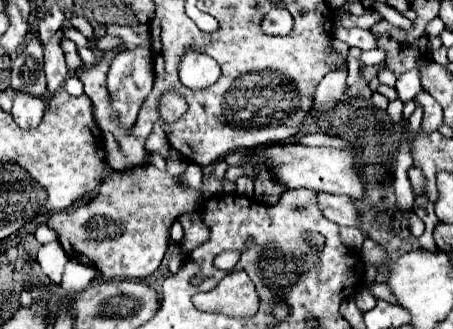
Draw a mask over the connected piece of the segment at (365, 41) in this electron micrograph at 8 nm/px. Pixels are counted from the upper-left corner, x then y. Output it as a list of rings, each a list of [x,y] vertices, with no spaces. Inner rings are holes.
[[[336,25],[333,36],[337,40],[345,42],[351,48],[361,48],[361,50],[373,50],[373,48],[377,48],[377,38],[373,36],[371,30],[361,30],[361,28],[346,30],[341,25]]]

